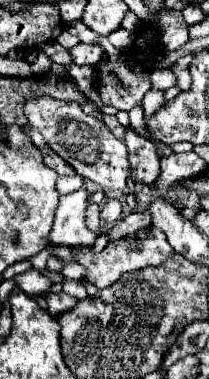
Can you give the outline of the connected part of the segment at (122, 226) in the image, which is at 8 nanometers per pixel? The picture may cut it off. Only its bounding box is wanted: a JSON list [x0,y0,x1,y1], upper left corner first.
[108,211,150,241]

